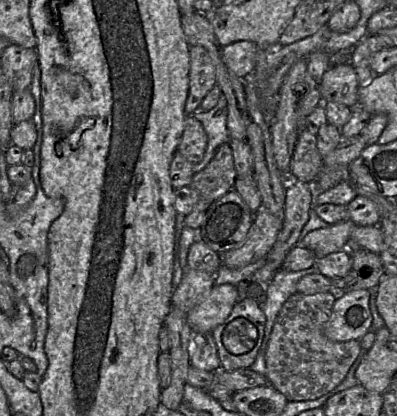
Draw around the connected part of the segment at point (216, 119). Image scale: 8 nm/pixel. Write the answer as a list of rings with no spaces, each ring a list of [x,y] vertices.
[[[221,94],[217,105],[211,110],[203,111],[199,107],[192,115],[201,122],[208,137],[202,160],[193,166],[193,172],[197,173],[214,158],[222,144],[230,141],[227,129],[228,108],[226,97]]]

